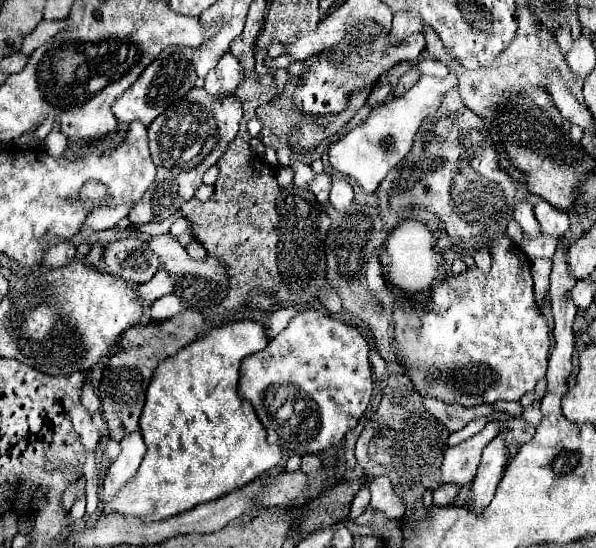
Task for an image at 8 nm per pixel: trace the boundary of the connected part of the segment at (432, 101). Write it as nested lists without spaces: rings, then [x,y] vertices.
[[[421,76],[411,90],[407,90],[399,98],[391,98],[387,104],[377,106],[361,126],[353,128],[345,138],[331,144],[329,148],[331,166],[339,174],[353,178],[365,192],[375,192],[379,182],[387,176],[387,172],[395,168],[405,158],[405,154],[409,154],[413,146],[413,136],[417,134],[425,116],[429,112],[435,112],[443,96],[451,92],[455,86],[457,86],[455,76],[449,76],[449,80]]]

